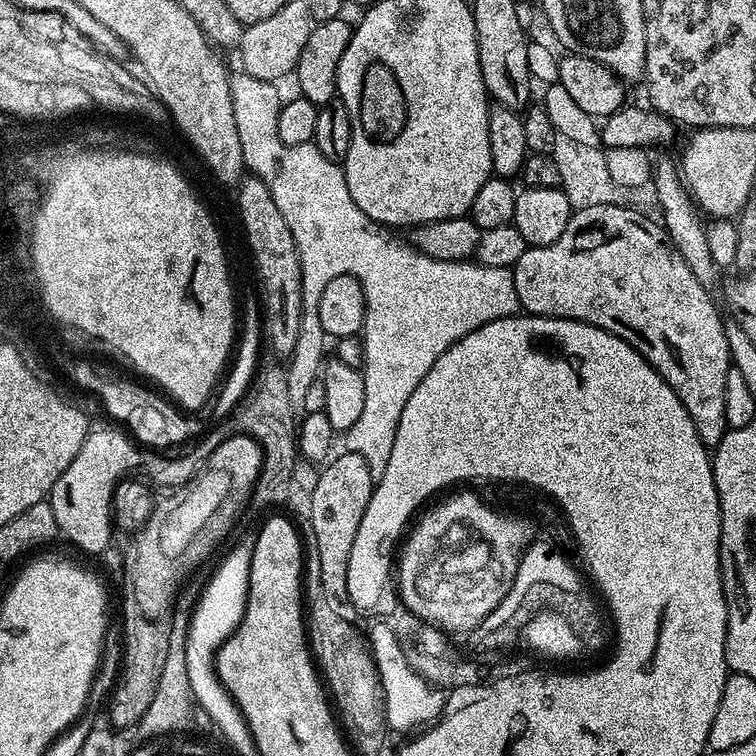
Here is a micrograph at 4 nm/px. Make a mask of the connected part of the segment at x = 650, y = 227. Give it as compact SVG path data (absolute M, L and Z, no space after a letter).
M600 207L580 210L578 214L573 215L572 223L566 226L566 230L562 234L562 238L558 238L558 242L550 242L548 248L530 246L525 250L524 256L518 258L514 269L518 302L525 313L586 322L590 326L598 326L602 330L622 338L627 344L634 346L634 350L638 350L638 354L642 354L642 358L646 358L646 362L650 362L650 366L657 368L658 374L672 387L674 394L678 394L678 398L683 399L682 406L686 406L690 418L694 418L694 426L700 431L701 438L706 442L713 442L715 445L720 444L726 431L724 423L724 375L728 373L729 368L733 367L730 350L724 340L725 317L720 317L716 313L716 304L712 301L714 300L713 297L709 292L700 288L698 280L690 272L690 267L684 264L682 254L668 239L668 233L662 230L659 223L644 224L642 217L644 216L638 214L636 210L627 207Z

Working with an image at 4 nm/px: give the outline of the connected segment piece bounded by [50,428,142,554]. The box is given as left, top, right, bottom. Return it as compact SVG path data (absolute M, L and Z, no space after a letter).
M108 428L101 432L89 431L82 442L82 450L78 450L74 462L66 466L50 493L50 503L60 527L60 536L77 544L84 552L100 554L113 543L113 492L125 475L123 472L127 468L135 469L142 460L142 456L136 453L137 445L127 433L120 432L111 432Z

